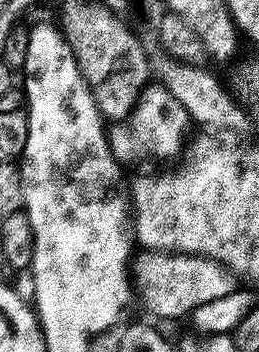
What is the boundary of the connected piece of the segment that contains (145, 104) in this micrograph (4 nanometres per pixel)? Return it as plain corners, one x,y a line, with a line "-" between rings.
156,84
140,95
139,103
133,110
131,118
117,129
121,130
116,135
114,133
111,135
110,145
117,159
124,164
140,162
143,158
176,158
184,146
180,138
187,136
189,122
186,108
172,101
172,95
163,85

